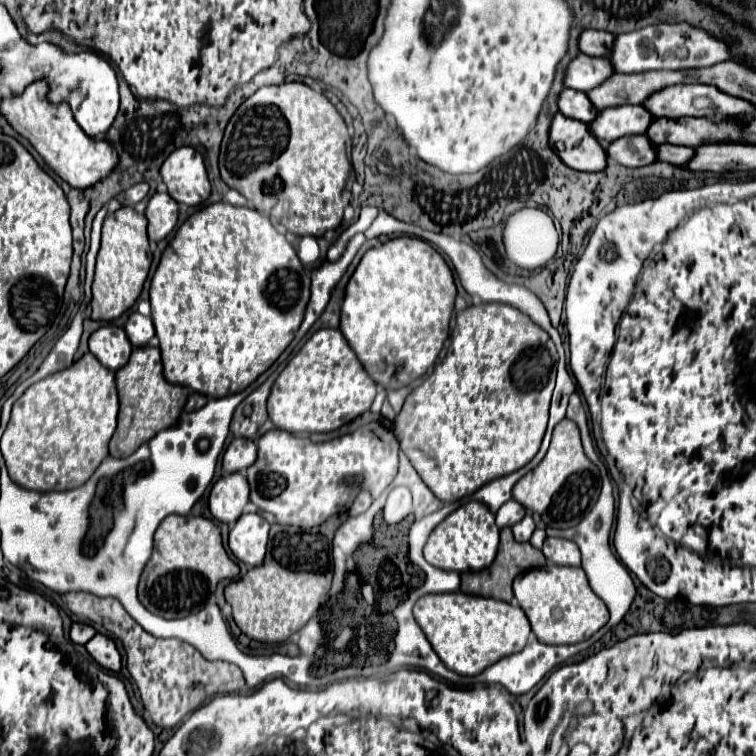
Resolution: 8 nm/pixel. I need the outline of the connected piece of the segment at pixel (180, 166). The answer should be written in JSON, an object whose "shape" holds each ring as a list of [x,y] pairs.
{"shape":[[[180,147],[162,163],[162,179],[178,203],[200,205],[210,195],[210,181],[202,155],[194,147]]]}

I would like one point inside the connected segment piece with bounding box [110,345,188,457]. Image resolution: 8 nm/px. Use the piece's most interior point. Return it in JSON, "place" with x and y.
{"place":[148,403]}

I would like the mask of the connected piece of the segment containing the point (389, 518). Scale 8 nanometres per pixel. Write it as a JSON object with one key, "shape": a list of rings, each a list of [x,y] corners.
{"shape":[[[394,487],[388,493],[386,505],[384,505],[384,519],[388,525],[400,523],[408,513],[412,511],[412,495],[408,487]]]}

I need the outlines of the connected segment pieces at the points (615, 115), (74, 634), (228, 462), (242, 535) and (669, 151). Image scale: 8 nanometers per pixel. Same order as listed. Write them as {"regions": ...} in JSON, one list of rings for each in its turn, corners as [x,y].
{"regions":[[[[624,105],[608,111],[600,111],[590,129],[600,139],[602,145],[608,145],[624,135],[642,135],[652,125],[652,113],[642,105]]],[[[74,623],[70,629],[70,639],[80,645],[86,645],[94,635],[96,635],[96,631],[86,623]]],[[[236,437],[230,441],[230,445],[224,451],[222,457],[222,469],[228,473],[244,471],[256,461],[256,445],[254,441],[246,437]]],[[[244,513],[230,529],[228,547],[236,559],[246,565],[260,565],[266,555],[268,545],[268,521],[258,513]]],[[[660,145],[658,155],[660,155],[660,161],[668,161],[672,165],[680,165],[680,163],[684,165],[694,157],[694,149],[678,147],[678,145]]]]}

